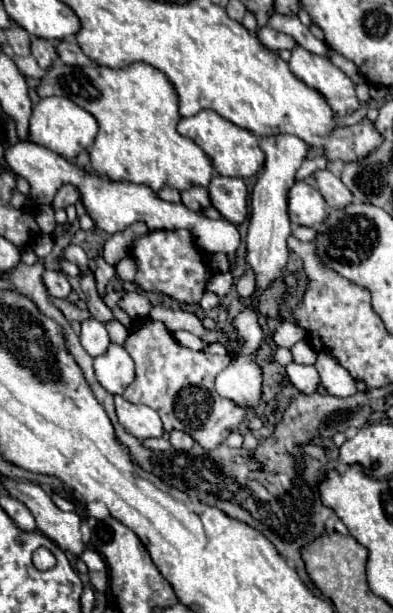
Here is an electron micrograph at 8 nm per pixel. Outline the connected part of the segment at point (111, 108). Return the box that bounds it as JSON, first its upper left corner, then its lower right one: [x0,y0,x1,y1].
[37,60,213,192]

